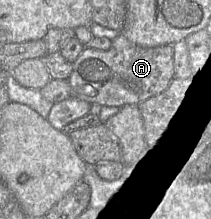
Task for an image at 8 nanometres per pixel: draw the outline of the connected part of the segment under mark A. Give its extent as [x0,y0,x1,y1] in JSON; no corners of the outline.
[68,33,174,107]

